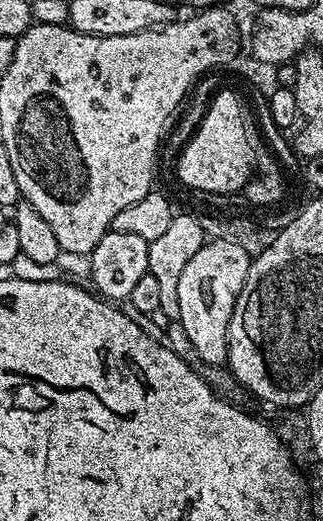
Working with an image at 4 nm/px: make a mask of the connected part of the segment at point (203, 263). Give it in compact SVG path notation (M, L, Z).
M207 239L200 250L196 250L188 262L188 267L180 274L180 314L177 323L182 324L182 332L190 339L194 352L206 364L226 364L228 354L228 326L232 322L232 310L244 278L248 278L252 257L236 242Z

